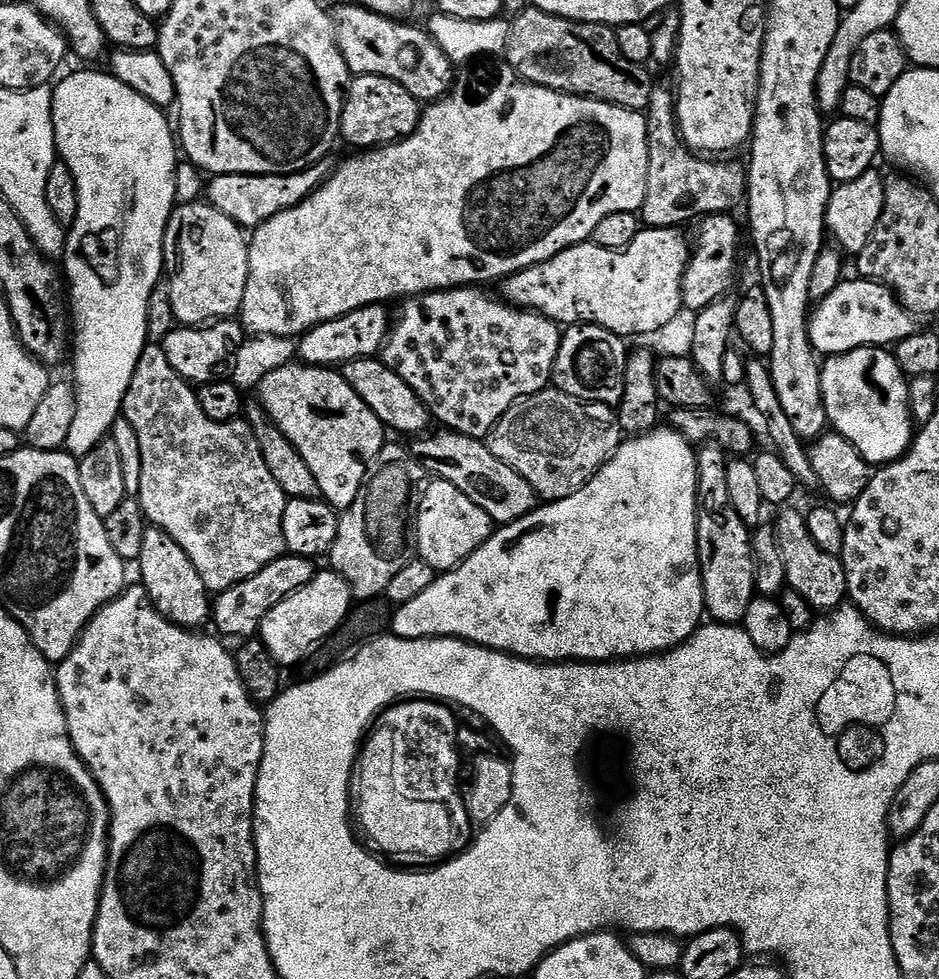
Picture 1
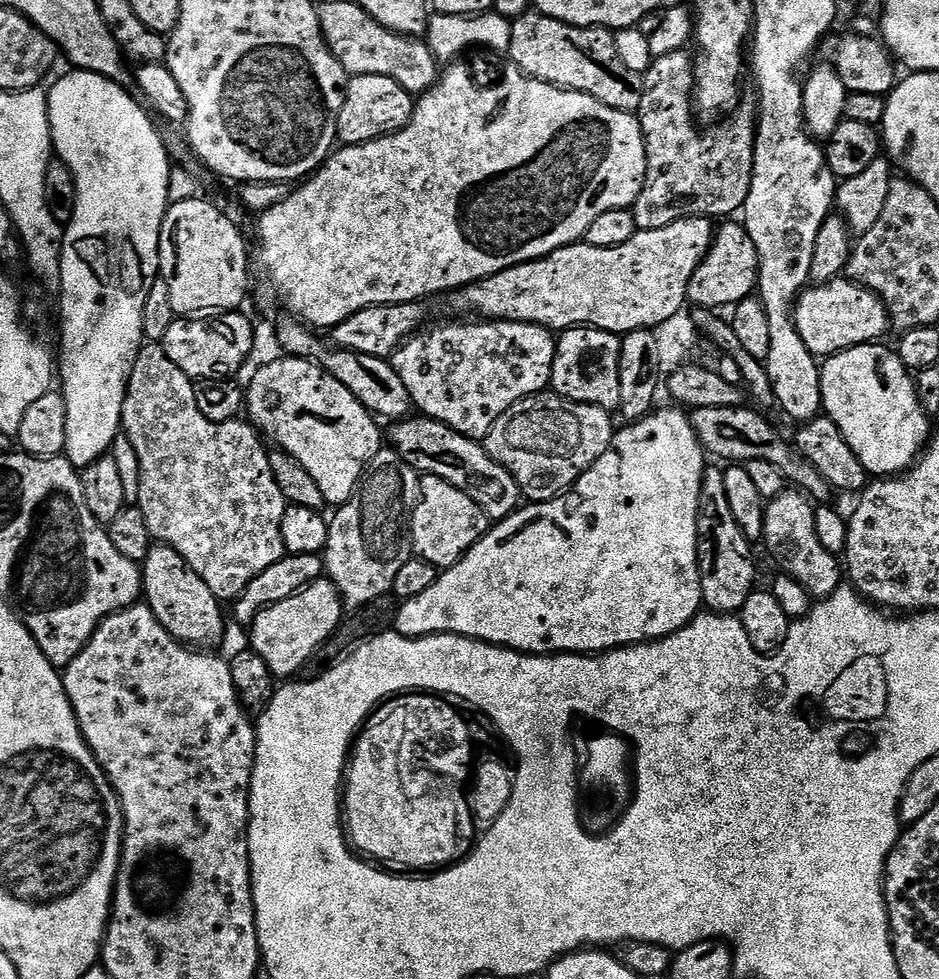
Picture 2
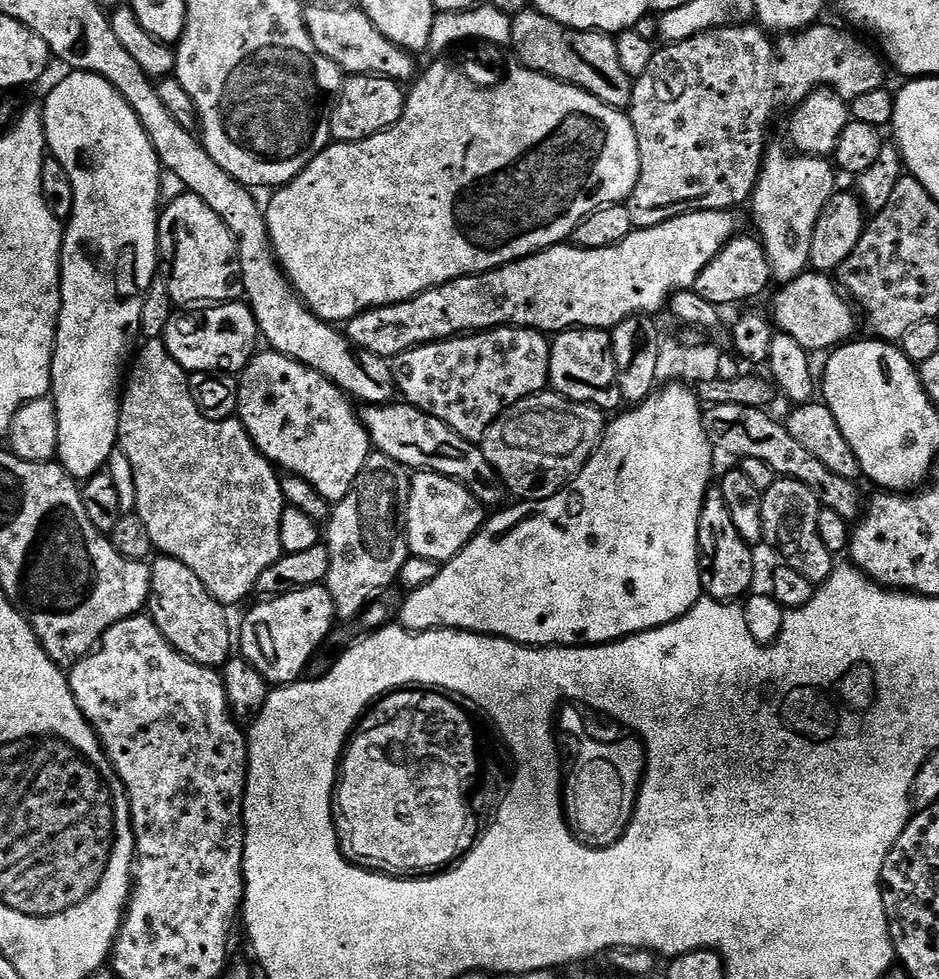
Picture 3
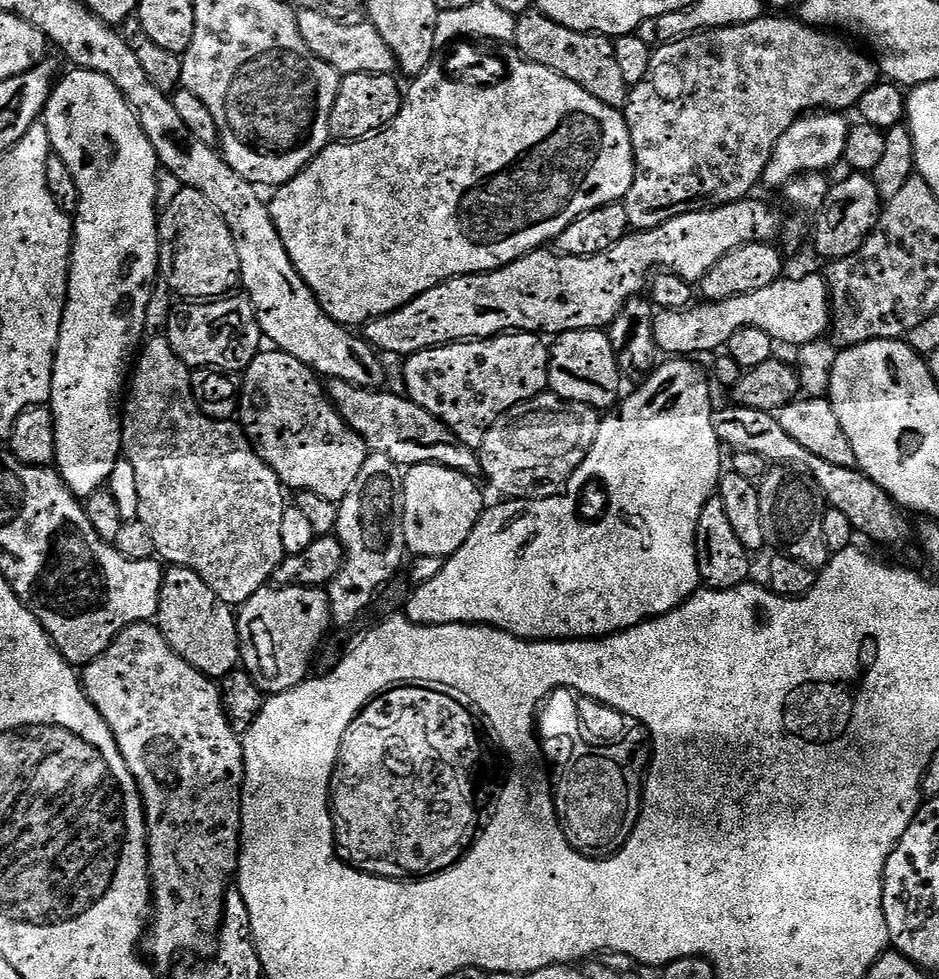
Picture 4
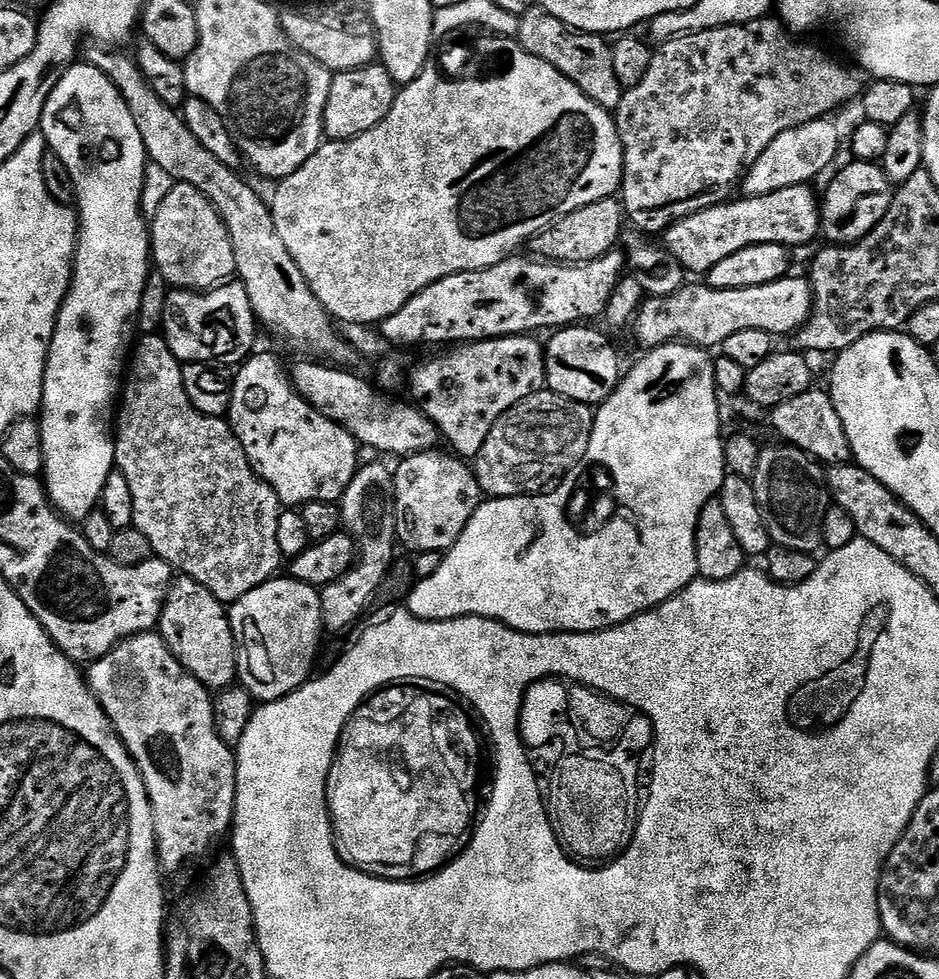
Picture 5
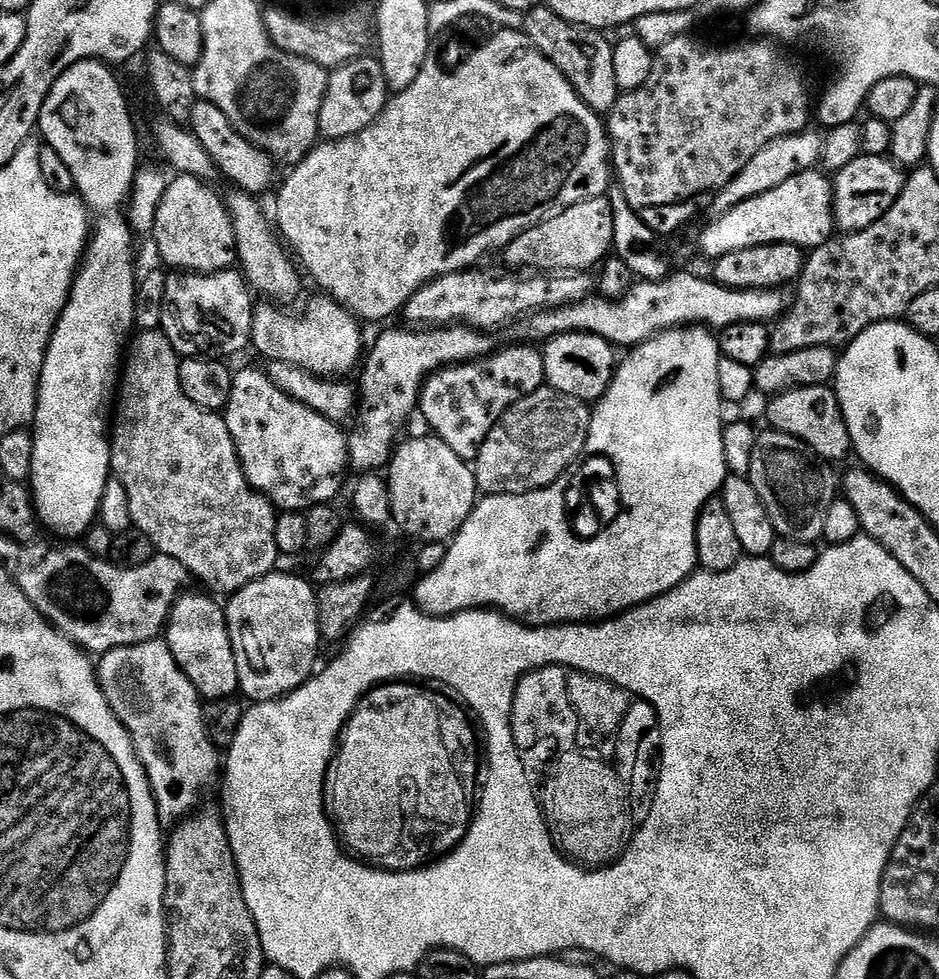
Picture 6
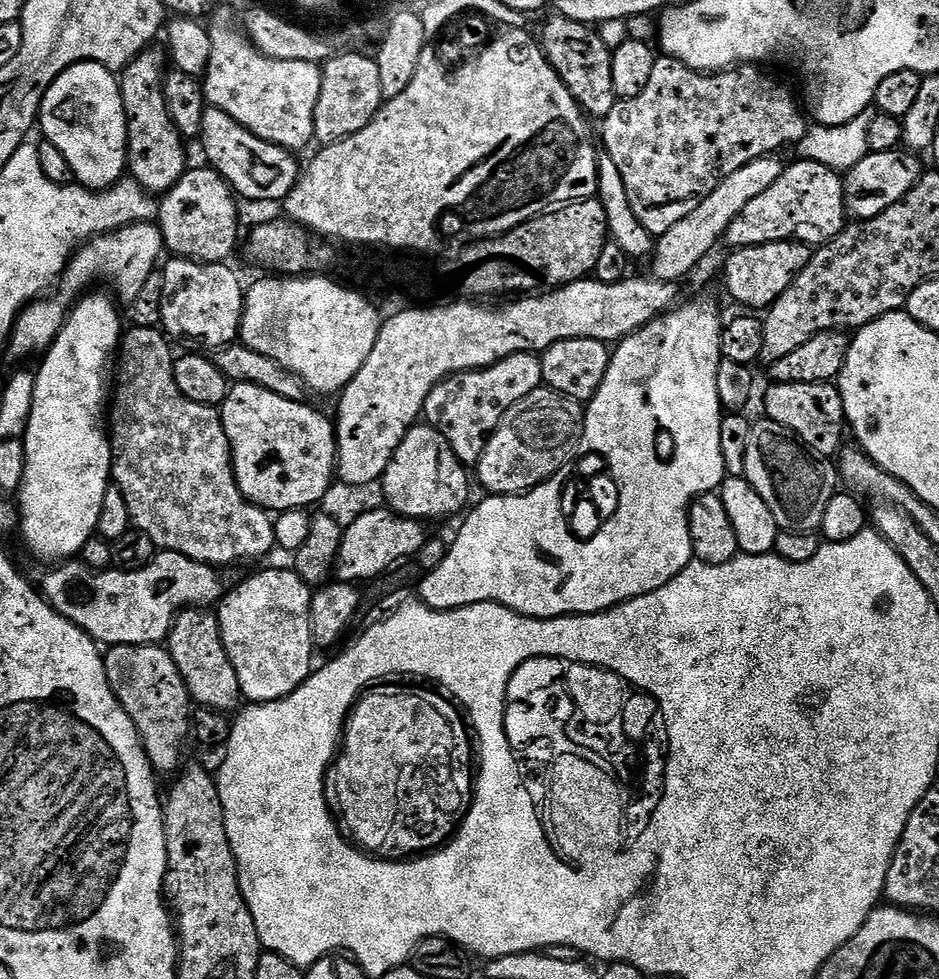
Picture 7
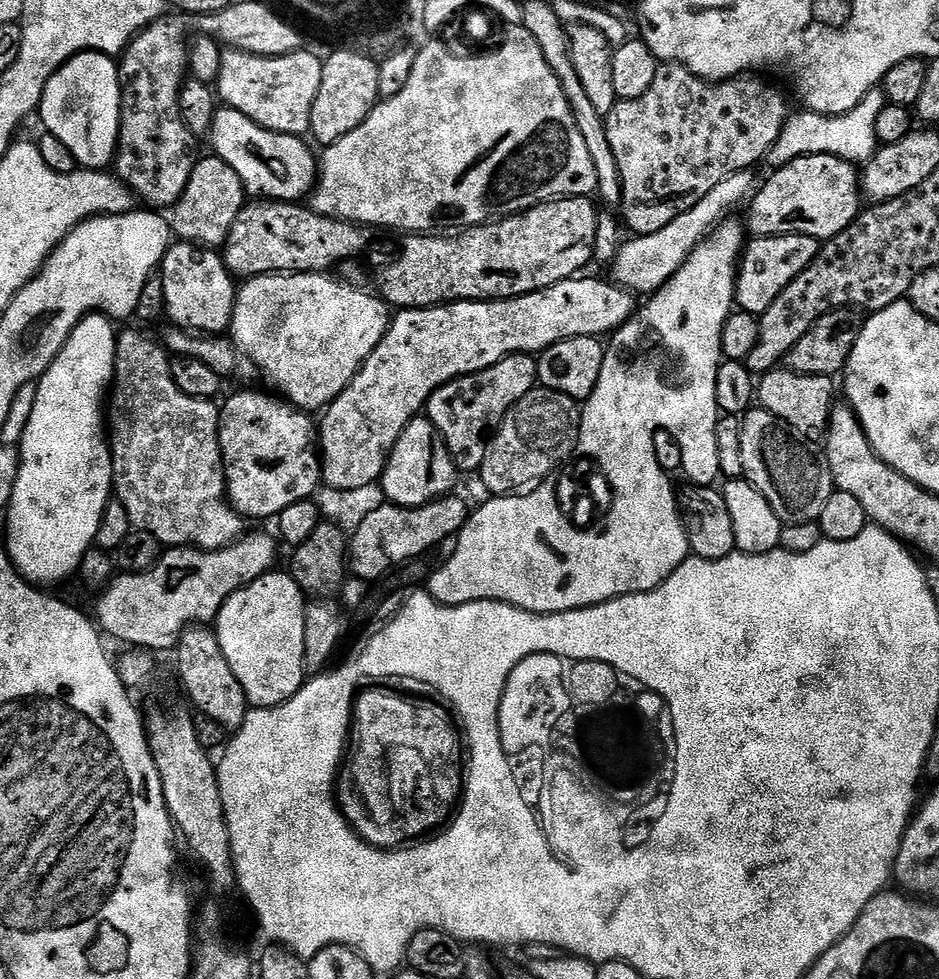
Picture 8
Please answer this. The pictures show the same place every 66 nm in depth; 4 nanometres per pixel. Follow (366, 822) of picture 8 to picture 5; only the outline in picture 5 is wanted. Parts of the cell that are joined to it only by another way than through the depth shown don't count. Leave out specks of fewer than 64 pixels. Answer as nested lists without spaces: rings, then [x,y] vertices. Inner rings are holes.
[[[410,678],[389,684],[373,692],[353,712],[351,718],[345,722],[343,732],[340,733],[336,756],[332,760],[331,770],[328,771],[328,815],[332,818],[336,853],[344,863],[378,876],[381,880],[410,880],[435,873],[465,847],[466,837],[474,828],[472,807],[476,804],[476,767],[480,764],[480,744],[476,741],[471,719],[473,720],[473,717],[469,709],[459,697],[453,696],[442,682],[430,682],[426,678]]]

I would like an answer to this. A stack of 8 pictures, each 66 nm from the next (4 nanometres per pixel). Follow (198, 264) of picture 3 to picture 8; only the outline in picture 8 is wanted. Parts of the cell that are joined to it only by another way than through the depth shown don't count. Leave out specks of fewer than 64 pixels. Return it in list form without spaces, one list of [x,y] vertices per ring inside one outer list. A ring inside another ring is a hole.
[[[208,154],[205,160],[204,157],[197,159],[190,174],[190,182],[186,182],[186,190],[182,190],[182,198],[178,198],[178,202],[170,209],[172,235],[185,244],[198,244],[213,250],[223,249],[230,230],[244,207],[246,193],[240,179],[225,166],[222,158]]]

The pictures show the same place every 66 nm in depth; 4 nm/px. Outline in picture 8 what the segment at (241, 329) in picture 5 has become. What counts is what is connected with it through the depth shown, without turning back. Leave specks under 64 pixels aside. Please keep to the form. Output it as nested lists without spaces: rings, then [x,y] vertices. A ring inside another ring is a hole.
[[[173,242],[168,246],[164,261],[159,266],[158,275],[162,278],[162,290],[166,294],[164,311],[167,319],[172,319],[169,321],[175,327],[193,334],[224,334],[229,331],[238,284],[225,266],[223,255],[219,251],[202,248],[198,244]]]

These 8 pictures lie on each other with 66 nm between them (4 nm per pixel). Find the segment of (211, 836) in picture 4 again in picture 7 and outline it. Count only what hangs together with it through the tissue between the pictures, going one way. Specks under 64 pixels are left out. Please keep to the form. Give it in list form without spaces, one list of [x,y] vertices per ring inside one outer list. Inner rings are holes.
[[[117,644],[107,649],[104,669],[110,690],[134,722],[153,769],[160,774],[175,773],[181,767],[180,751],[190,740],[190,717],[194,708],[167,647]]]

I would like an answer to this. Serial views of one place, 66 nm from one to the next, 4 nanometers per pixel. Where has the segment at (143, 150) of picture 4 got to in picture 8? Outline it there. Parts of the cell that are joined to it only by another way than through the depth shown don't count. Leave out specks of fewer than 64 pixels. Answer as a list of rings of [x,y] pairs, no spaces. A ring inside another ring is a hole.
[[[79,52],[50,78],[40,99],[39,116],[44,123],[43,131],[58,138],[58,142],[62,142],[66,150],[70,150],[81,169],[107,169],[116,159],[116,147],[120,137],[120,74],[117,61],[113,57],[102,55],[101,52]],[[93,314],[87,316],[70,334],[66,346],[54,358],[52,365],[44,371],[36,384],[36,397],[34,398],[34,408],[30,411],[29,421],[26,422],[25,432],[19,440],[20,469],[18,470],[18,482],[14,482],[14,498],[6,510],[8,516],[8,545],[6,551],[12,560],[12,565],[16,571],[33,586],[48,586],[44,584],[60,584],[63,580],[75,577],[80,570],[82,558],[94,547],[98,526],[102,522],[102,514],[106,506],[113,499],[114,489],[112,487],[112,450],[109,437],[106,435],[106,397],[114,383],[116,375],[116,337],[118,335],[113,321],[107,316]]]

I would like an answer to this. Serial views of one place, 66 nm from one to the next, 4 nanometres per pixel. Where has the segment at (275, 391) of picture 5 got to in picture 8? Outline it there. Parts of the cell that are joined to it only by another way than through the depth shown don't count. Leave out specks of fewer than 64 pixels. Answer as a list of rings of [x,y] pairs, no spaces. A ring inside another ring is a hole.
[[[236,392],[220,408],[226,500],[237,516],[249,521],[279,517],[286,506],[312,500],[322,484],[318,428],[313,417],[272,396]]]

